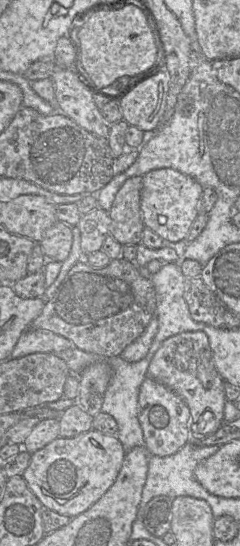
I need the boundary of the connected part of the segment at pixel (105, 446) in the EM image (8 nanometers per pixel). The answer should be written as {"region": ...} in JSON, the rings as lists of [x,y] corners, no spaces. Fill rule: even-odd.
{"region":[[[91,429],[72,438],[59,436],[33,453],[22,476],[45,508],[73,518],[89,509],[113,485],[125,454],[117,436]]]}

